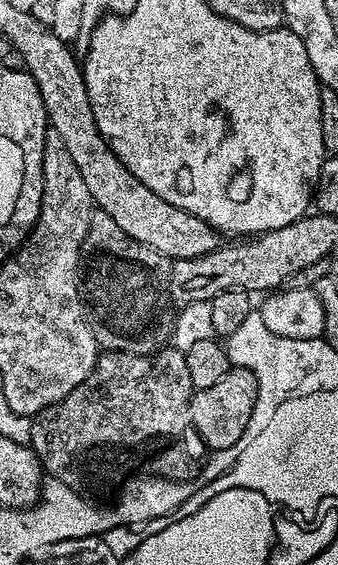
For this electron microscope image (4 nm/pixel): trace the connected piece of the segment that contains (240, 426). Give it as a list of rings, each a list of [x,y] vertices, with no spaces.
[[[234,367],[224,377],[220,377],[216,385],[211,385],[203,391],[195,391],[190,396],[192,425],[211,452],[230,451],[238,447],[242,436],[247,434],[255,418],[257,393],[258,383],[254,380],[254,375],[244,367]]]

